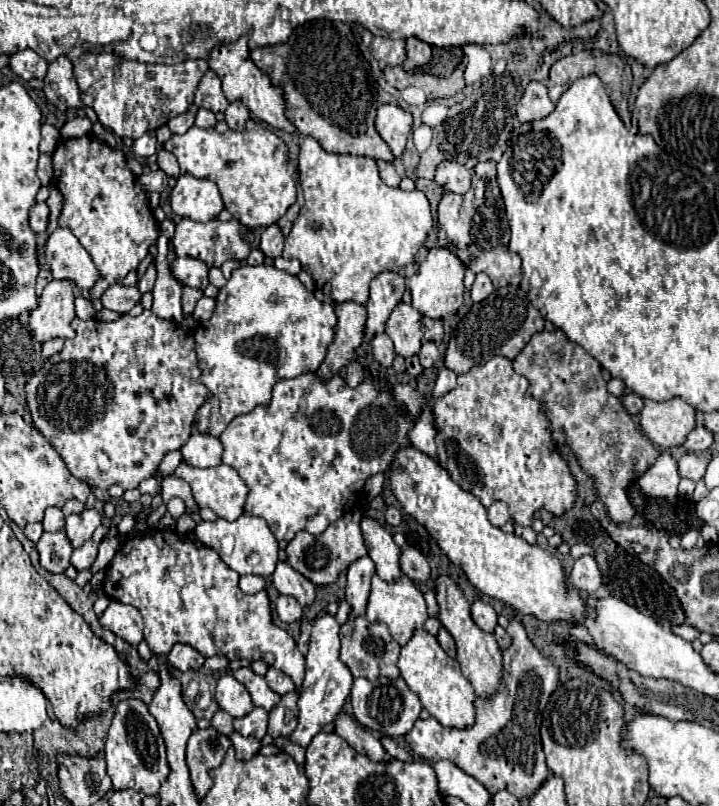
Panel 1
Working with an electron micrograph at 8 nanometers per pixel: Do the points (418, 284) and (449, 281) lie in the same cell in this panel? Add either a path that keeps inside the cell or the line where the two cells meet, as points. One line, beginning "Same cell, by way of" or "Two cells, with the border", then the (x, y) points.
Same cell, by way of (434, 276)

